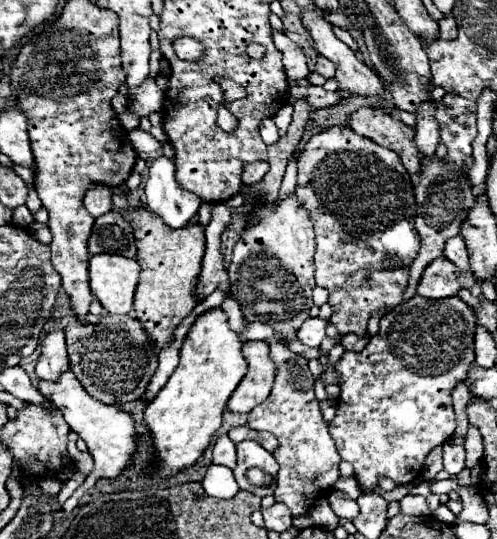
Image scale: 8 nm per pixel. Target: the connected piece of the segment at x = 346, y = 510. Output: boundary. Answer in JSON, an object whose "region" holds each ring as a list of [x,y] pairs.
{"region":[[[333,490],[329,492],[327,496],[333,512],[339,516],[339,518],[349,518],[353,520],[357,514],[359,514],[359,506],[355,500],[351,500],[345,492],[339,492],[339,490]]]}

